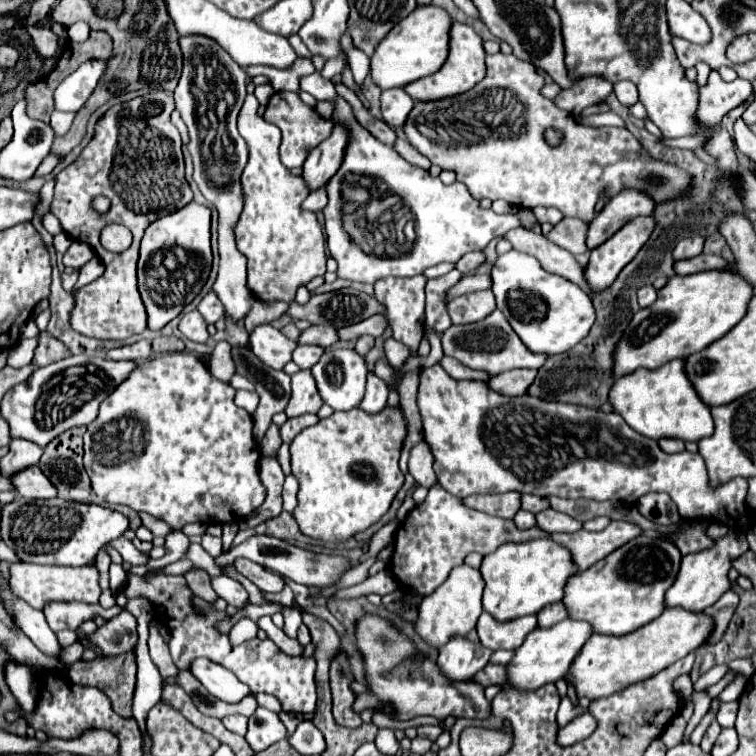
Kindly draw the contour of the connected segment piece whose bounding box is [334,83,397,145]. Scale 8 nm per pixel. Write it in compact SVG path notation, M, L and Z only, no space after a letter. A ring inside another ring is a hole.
M334 83L334 85L337 93L342 96L343 99L347 99L347 103L351 103L353 115L355 115L355 119L361 123L361 127L365 127L367 131L371 131L371 135L375 135L375 139L379 139L379 141L385 143L385 145L393 145L393 143L395 143L397 135L395 135L395 131L393 131L385 121L375 119L375 117L361 105L361 101L355 97L353 91L349 91L349 89L341 83Z

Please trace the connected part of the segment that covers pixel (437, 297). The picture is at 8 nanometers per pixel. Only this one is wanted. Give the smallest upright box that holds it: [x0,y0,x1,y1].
[425,271,461,334]

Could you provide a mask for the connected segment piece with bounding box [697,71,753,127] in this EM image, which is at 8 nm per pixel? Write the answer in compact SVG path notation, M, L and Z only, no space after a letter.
M717 71L709 73L709 81L699 89L699 111L697 119L705 127L715 127L721 123L723 115L741 105L749 95L753 95L751 83L735 79L731 83L723 81Z

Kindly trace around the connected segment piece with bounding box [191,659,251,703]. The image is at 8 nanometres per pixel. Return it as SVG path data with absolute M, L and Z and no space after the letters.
M195 659L191 671L205 685L205 689L221 701L239 703L243 697L251 695L251 689L223 665L211 663L207 659Z

